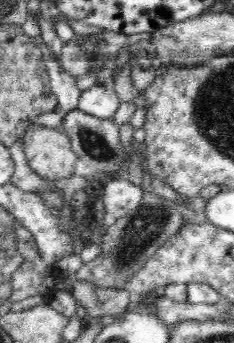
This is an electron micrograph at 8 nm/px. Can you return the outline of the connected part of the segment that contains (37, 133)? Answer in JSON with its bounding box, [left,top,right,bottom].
[23,125,78,183]

